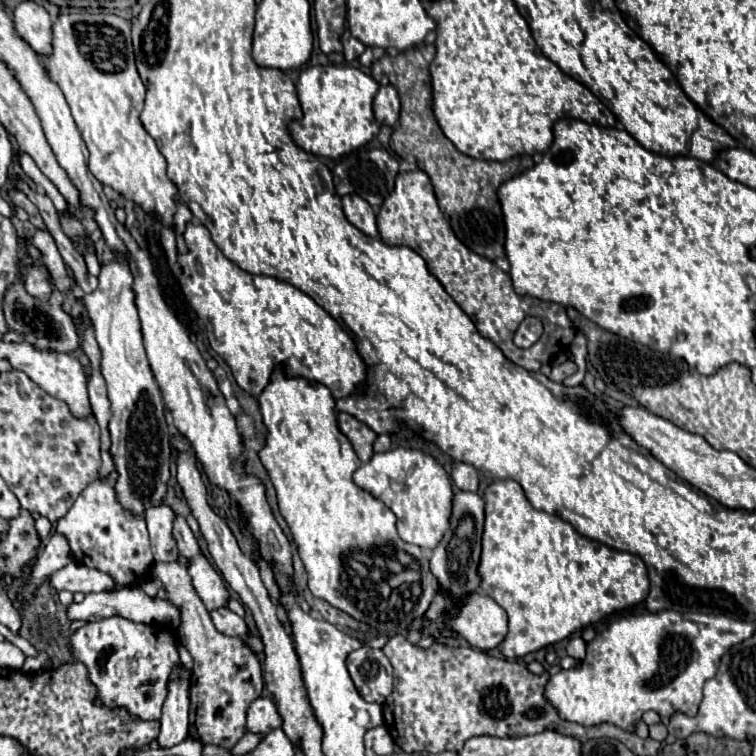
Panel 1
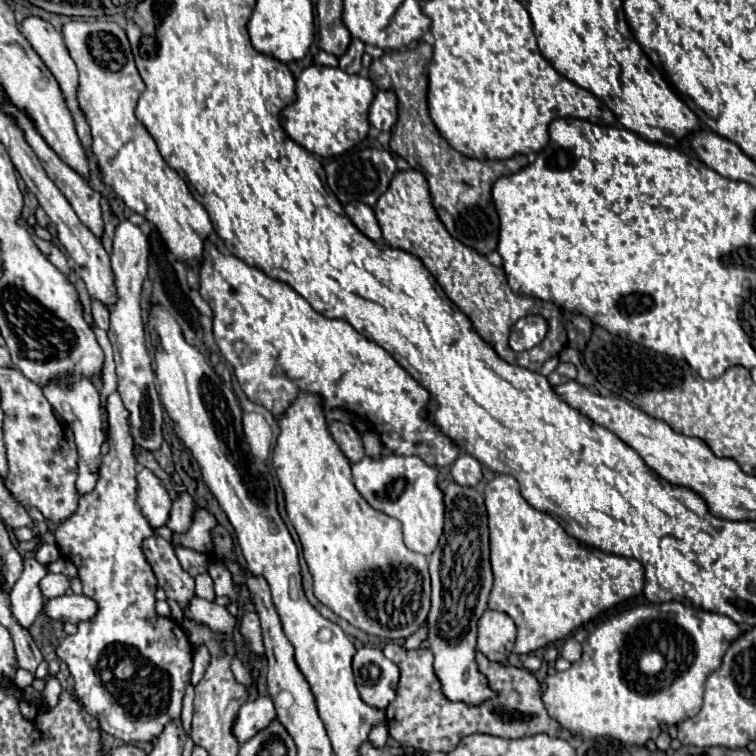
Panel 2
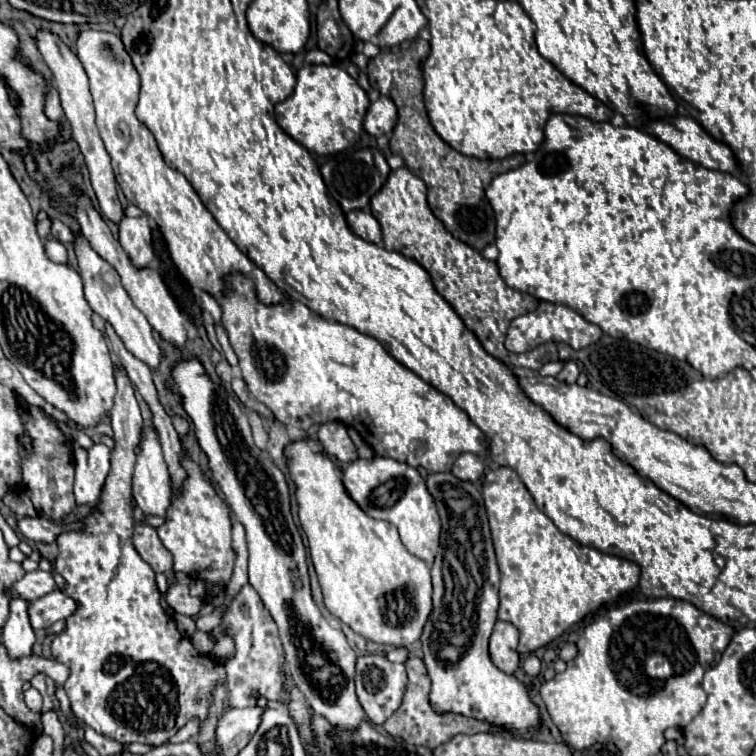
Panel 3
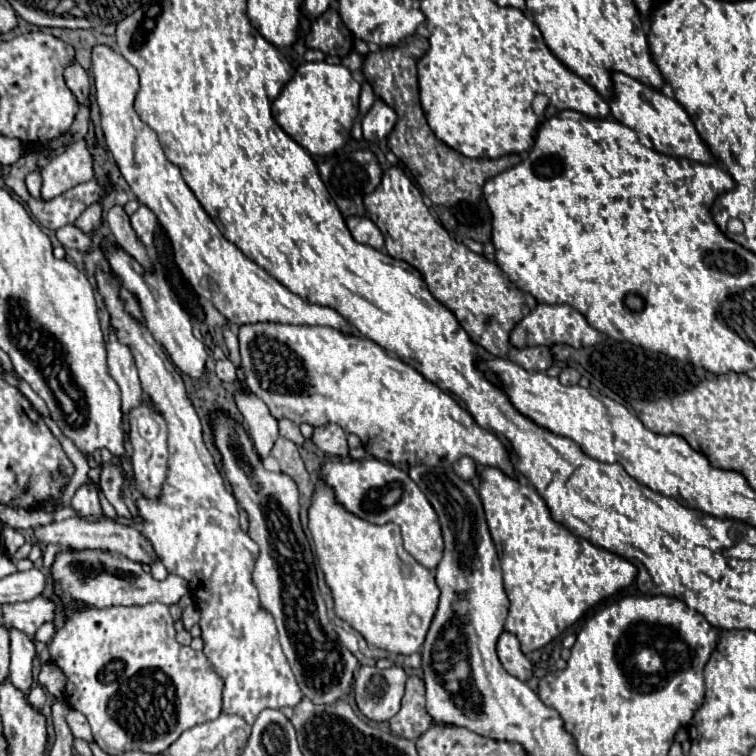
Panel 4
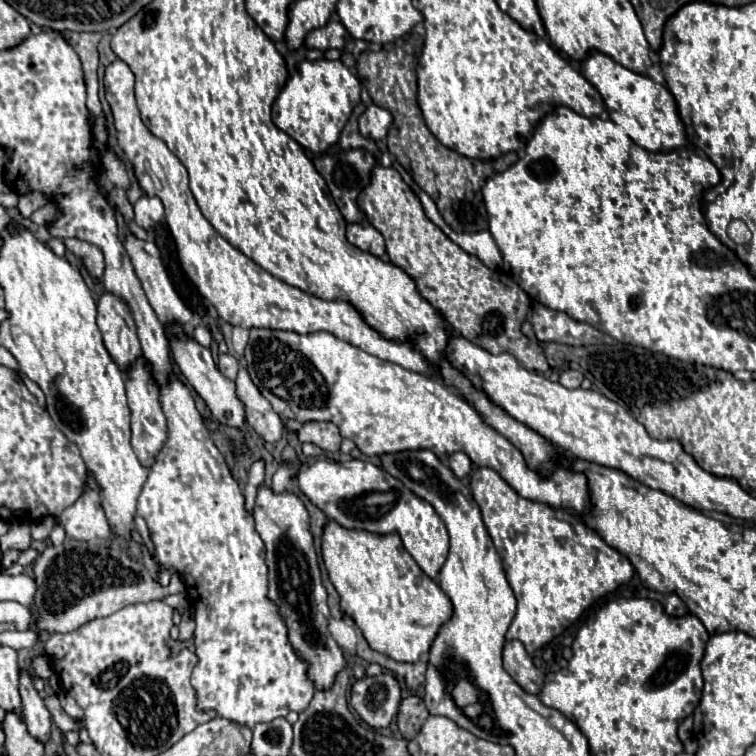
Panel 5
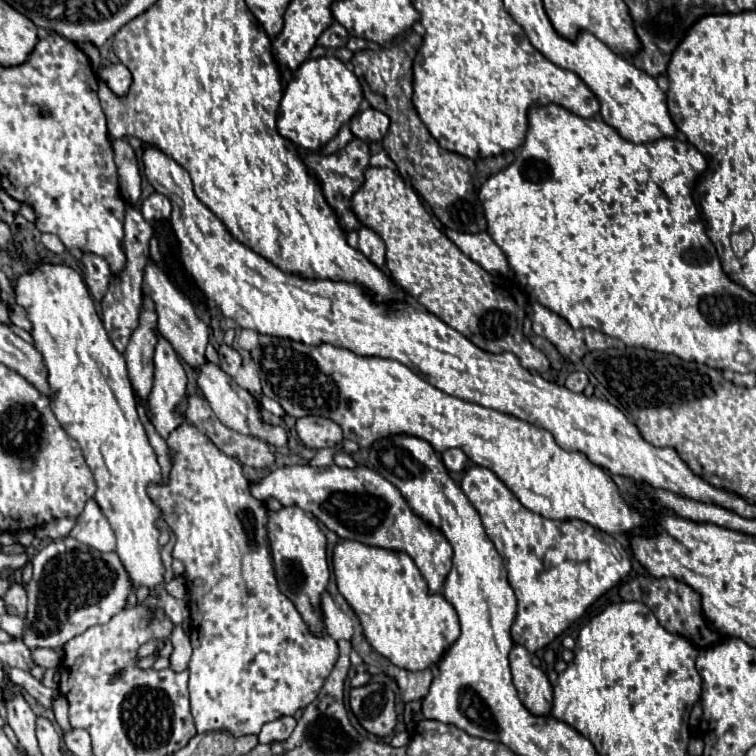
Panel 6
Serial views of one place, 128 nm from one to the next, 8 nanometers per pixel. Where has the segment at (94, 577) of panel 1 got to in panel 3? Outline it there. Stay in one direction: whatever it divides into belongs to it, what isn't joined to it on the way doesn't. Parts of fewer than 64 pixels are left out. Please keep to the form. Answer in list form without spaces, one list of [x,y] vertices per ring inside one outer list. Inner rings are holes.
[[[28,572],[22,580],[18,580],[12,586],[12,596],[24,596],[24,600],[38,600],[46,594],[50,594],[56,588],[56,582],[50,572]]]

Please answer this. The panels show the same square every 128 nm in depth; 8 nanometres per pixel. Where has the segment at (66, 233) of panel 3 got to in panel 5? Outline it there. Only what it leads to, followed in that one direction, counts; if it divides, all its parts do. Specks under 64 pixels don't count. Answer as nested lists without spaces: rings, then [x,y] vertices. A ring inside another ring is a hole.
[[[66,238],[64,244],[66,244],[66,248],[68,248],[74,256],[82,258],[86,270],[88,270],[92,276],[100,278],[100,276],[104,274],[104,256],[102,256],[102,252],[100,252],[98,246],[90,244],[90,242],[84,242],[84,240],[78,240],[78,238]]]

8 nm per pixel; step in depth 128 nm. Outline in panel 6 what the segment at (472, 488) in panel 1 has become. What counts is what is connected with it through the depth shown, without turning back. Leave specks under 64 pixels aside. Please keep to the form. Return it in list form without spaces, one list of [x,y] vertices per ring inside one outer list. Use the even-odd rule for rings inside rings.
[[[456,448],[442,452],[442,460],[444,460],[444,464],[446,464],[446,468],[450,472],[462,472],[466,468],[466,464],[468,464],[466,454],[462,450],[456,450]]]

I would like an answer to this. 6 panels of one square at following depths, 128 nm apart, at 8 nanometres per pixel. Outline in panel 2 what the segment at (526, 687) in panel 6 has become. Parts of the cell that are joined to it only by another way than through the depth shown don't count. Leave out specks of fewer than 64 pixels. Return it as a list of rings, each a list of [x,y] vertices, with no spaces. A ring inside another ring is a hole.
[[[486,610],[478,620],[478,650],[492,662],[504,662],[512,652],[516,640],[516,626],[504,612]]]

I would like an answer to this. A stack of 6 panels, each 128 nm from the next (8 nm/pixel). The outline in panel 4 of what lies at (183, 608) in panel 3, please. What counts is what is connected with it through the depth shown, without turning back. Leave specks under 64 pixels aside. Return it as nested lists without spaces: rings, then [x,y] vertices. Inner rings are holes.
[[[62,550],[56,554],[52,564],[52,576],[56,580],[54,590],[62,598],[64,608],[70,600],[78,600],[86,606],[106,608],[106,606],[142,606],[150,602],[160,602],[166,606],[178,604],[184,594],[188,594],[188,582],[176,574],[168,574],[166,580],[158,582],[148,572],[142,570],[138,562],[120,556],[118,552],[104,550]]]

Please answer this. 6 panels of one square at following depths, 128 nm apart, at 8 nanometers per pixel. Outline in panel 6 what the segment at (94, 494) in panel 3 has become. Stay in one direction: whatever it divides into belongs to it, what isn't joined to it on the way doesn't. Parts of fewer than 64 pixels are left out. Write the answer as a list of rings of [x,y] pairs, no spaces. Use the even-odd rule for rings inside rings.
[[[90,498],[86,502],[84,510],[74,518],[74,522],[76,522],[76,526],[70,532],[70,536],[74,540],[78,540],[86,546],[92,546],[100,552],[116,550],[116,536],[94,498]]]

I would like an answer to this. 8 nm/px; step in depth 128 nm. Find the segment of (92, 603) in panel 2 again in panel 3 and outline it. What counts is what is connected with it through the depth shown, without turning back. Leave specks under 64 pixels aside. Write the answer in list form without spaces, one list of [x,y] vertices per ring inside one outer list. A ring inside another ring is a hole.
[[[60,590],[50,592],[48,596],[42,596],[38,600],[32,602],[30,608],[30,620],[32,620],[32,628],[50,628],[54,622],[58,620],[66,620],[68,616],[74,614],[76,610],[76,600],[72,600],[70,596],[66,596]]]

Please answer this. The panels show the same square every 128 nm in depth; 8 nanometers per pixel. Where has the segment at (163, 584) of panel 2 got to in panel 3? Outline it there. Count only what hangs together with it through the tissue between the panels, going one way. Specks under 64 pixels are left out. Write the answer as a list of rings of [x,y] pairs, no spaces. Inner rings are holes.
[[[136,524],[134,528],[134,548],[142,556],[144,562],[150,564],[154,572],[166,574],[168,580],[174,580],[174,568],[172,568],[172,554],[162,546],[156,530],[152,526]]]

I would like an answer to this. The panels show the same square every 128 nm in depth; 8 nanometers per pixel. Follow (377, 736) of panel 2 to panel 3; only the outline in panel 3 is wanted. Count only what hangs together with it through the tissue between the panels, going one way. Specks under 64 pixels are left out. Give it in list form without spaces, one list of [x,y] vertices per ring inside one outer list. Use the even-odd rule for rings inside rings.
[[[366,654],[366,656],[358,658],[358,662],[356,662],[356,694],[372,724],[384,724],[392,716],[392,712],[396,712],[396,708],[402,702],[404,688],[406,688],[404,664],[394,664],[394,662],[386,660],[384,654]]]

